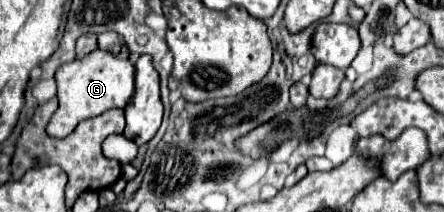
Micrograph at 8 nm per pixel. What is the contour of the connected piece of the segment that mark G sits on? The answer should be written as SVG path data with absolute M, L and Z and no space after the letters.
M94 50L86 54L82 60L74 60L70 64L62 64L56 70L58 84L58 110L50 118L46 132L54 138L66 138L78 122L98 116L110 108L124 108L134 94L134 64L128 58L114 56L104 50Z

